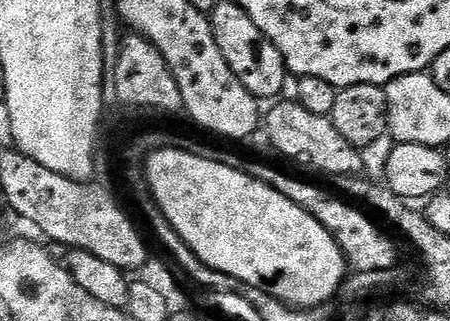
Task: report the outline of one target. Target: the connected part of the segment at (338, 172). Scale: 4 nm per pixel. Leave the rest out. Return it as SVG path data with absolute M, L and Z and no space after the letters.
M297 102L291 104L275 103L270 113L264 116L264 132L270 139L270 144L282 156L290 160L299 160L302 164L311 164L318 172L327 172L331 178L352 176L363 171L362 156L359 149L353 148L346 141L344 134L336 130L329 116L311 114Z

